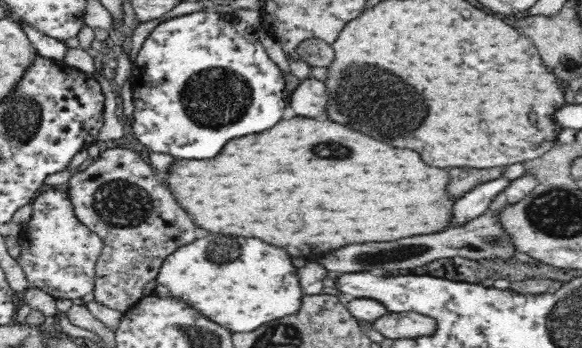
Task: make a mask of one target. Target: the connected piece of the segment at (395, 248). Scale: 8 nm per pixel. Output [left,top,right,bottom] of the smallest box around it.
[321,163,539,276]

